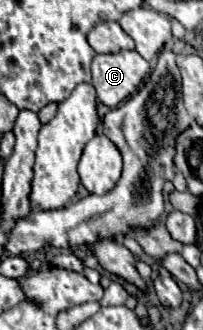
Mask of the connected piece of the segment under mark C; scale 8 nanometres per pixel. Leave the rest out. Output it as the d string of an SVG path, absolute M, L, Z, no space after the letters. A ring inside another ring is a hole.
M136 51L96 55L92 61L92 85L104 105L116 107L136 91L148 71L148 61Z

